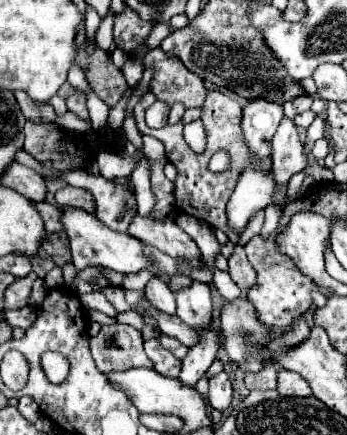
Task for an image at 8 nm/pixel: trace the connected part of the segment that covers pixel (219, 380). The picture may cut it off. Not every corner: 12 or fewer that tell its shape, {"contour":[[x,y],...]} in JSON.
{"contour":[[221,371],[209,379],[213,409],[227,411],[233,401],[229,375]]}

